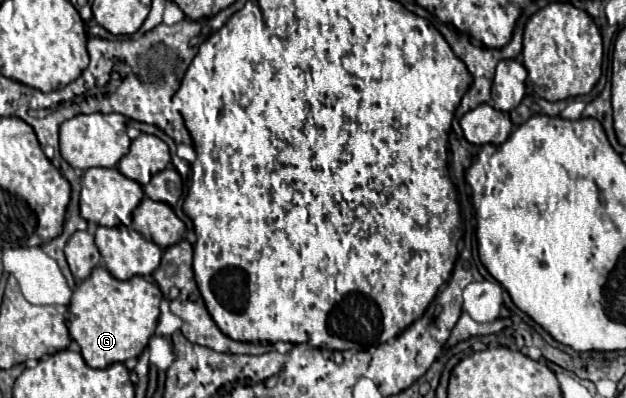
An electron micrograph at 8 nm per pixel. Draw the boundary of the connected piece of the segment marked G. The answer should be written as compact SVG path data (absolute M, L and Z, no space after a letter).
M96 266L92 274L76 286L68 306L68 330L78 342L86 364L92 368L106 368L114 362L138 358L156 330L160 300L162 294L154 282L142 276L122 282L106 268Z

